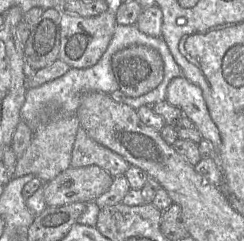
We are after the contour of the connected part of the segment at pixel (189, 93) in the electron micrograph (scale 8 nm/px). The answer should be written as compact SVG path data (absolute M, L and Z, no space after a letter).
M184 76L173 78L167 86L166 101L181 109L197 127L203 139L213 145L213 156L217 159L221 137L212 121L202 90Z

